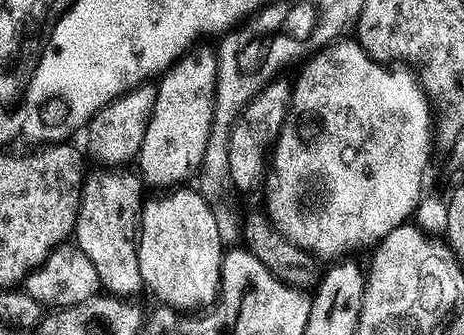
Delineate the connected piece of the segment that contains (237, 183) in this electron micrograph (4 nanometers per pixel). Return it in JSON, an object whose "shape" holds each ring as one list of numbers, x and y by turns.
{"shape":[[275,80,268,83,263,90,242,109,242,115,234,122,230,129,228,140,228,168,230,182,238,190,263,189,268,177,268,163,272,158,274,143,286,123,290,111,290,102,294,99,291,83]]}

